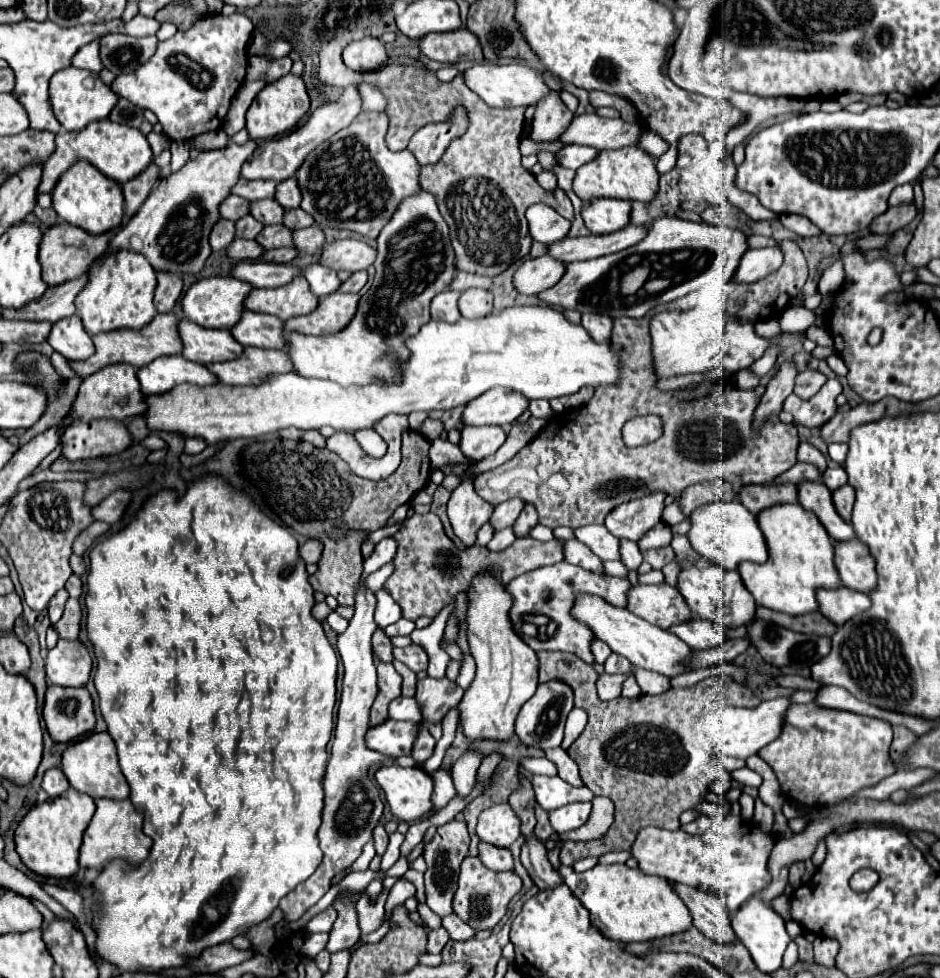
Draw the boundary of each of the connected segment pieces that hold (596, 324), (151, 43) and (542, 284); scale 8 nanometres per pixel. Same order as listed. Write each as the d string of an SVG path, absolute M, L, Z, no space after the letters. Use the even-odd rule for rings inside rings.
M583 314L581 316L581 326L589 332L589 336L595 342L605 342L611 336L613 320L609 316L603 316L603 314Z
M109 34L101 38L101 60L117 76L133 72L155 54L157 42L157 36L133 38L127 34Z
M551 256L541 258L529 258L523 260L515 274L513 274L513 286L521 294L539 294L541 290L547 290L561 280L565 272L565 264L559 260L553 260Z

